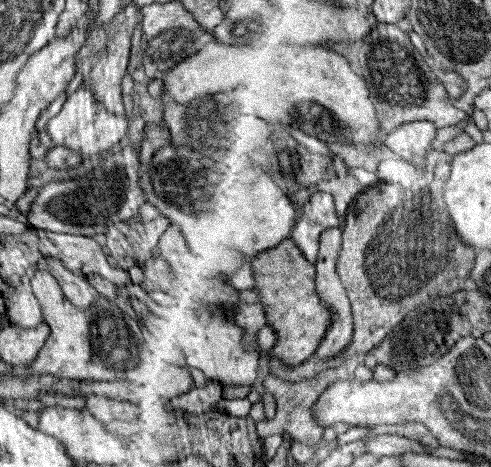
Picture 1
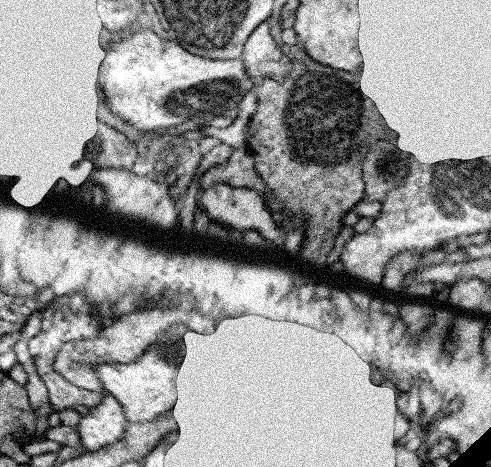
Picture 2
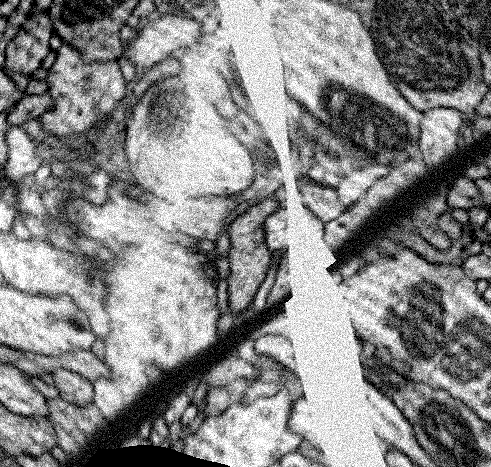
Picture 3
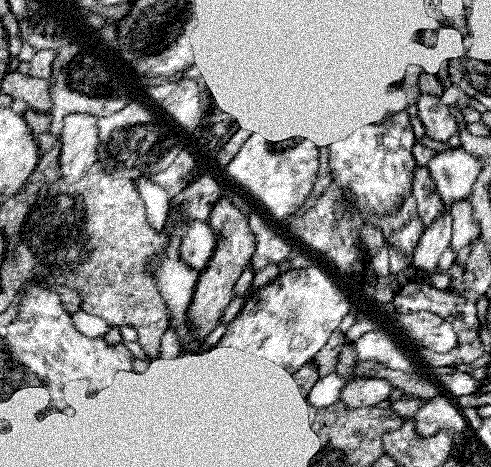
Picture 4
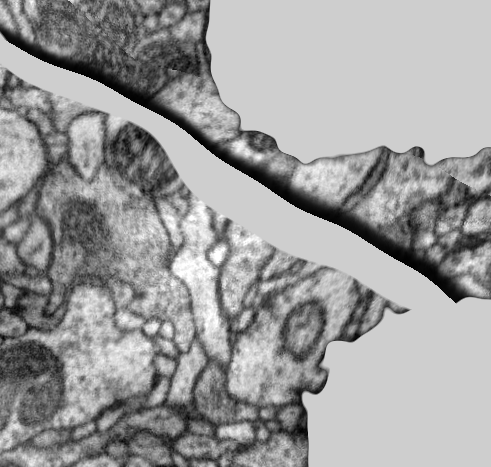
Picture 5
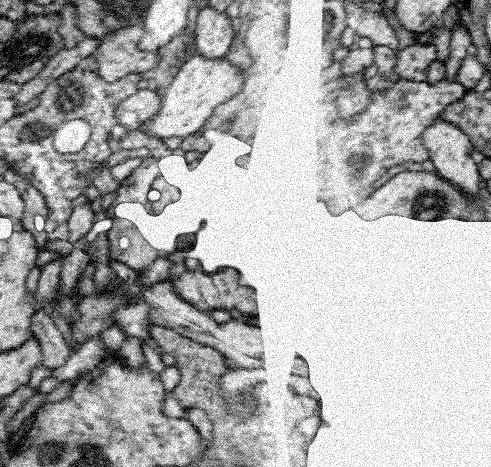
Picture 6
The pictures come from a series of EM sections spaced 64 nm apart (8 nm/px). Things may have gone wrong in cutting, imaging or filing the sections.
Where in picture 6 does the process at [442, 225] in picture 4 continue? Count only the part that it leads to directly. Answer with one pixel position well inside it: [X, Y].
[356, 60]

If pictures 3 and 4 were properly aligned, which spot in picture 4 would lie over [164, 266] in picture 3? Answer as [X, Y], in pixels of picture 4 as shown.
[294, 304]

